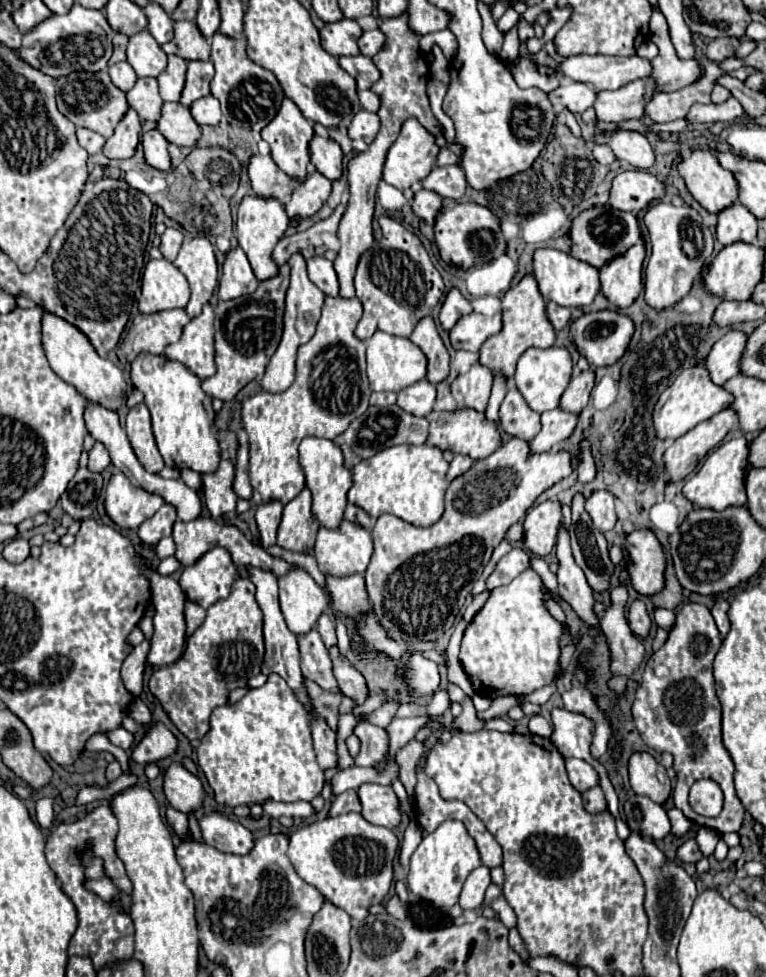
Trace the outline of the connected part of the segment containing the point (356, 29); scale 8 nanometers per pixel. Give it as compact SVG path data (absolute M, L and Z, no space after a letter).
M343 18L333 24L325 24L321 30L321 44L333 56L357 56L359 46L357 40L361 38L363 30L355 20Z

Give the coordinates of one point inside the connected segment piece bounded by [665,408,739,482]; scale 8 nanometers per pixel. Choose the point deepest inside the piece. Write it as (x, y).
(685, 453)

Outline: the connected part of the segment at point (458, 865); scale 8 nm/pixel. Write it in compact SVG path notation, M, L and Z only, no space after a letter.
M459 820L443 822L435 832L423 836L421 844L411 856L407 886L413 895L441 909L449 909L457 902L463 882L473 868L481 866L479 850Z

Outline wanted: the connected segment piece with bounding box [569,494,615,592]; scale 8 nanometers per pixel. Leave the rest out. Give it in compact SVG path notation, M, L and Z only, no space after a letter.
M581 494L573 498L571 510L573 510L573 522L569 534L571 534L571 548L573 548L575 562L581 566L595 592L611 588L609 578L613 576L615 566L609 560L607 540L593 526L585 510L585 498Z

